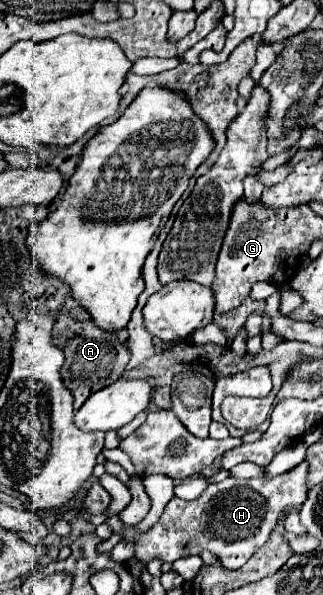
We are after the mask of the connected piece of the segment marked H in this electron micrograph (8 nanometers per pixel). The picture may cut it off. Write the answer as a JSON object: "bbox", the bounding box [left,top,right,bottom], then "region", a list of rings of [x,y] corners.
{"bbox":[107,462,307,570],"region":[[[301,462],[293,470],[275,476],[271,480],[251,478],[237,480],[225,478],[219,484],[209,484],[207,490],[193,502],[185,502],[181,498],[173,498],[165,506],[165,514],[161,520],[145,534],[137,534],[135,528],[127,528],[121,524],[119,516],[107,518],[107,524],[113,532],[123,532],[123,538],[135,538],[135,556],[137,560],[149,562],[153,558],[161,558],[163,562],[175,562],[183,556],[199,554],[201,550],[211,550],[219,556],[221,564],[229,570],[241,568],[255,550],[259,550],[269,534],[275,530],[279,516],[299,512],[301,504],[307,498],[307,462]]]}

